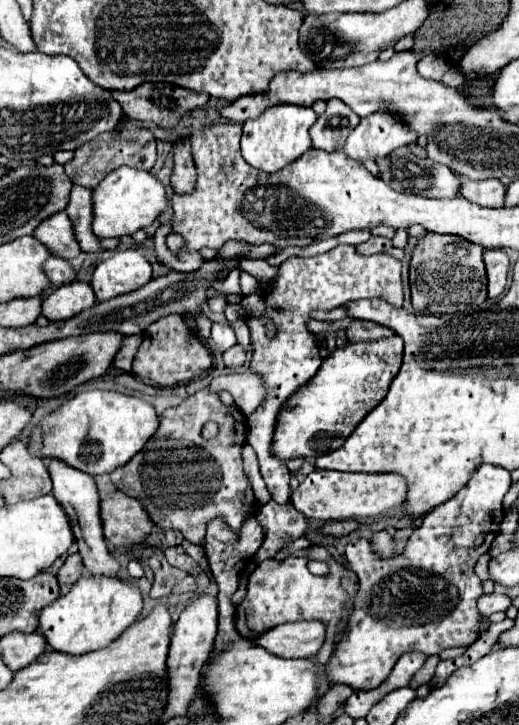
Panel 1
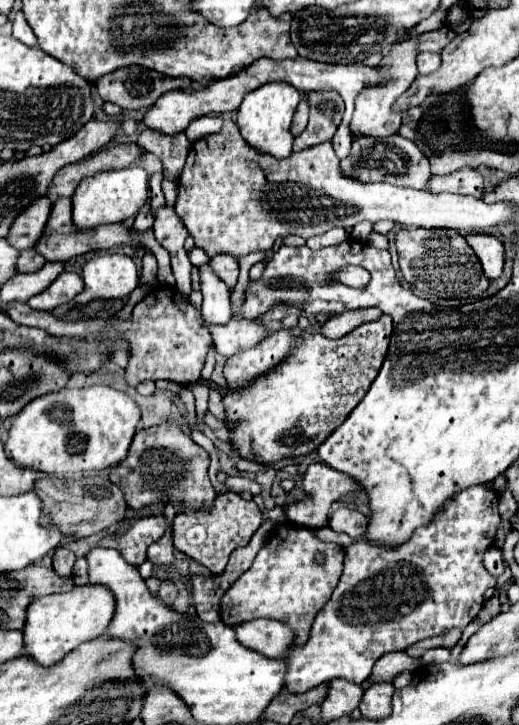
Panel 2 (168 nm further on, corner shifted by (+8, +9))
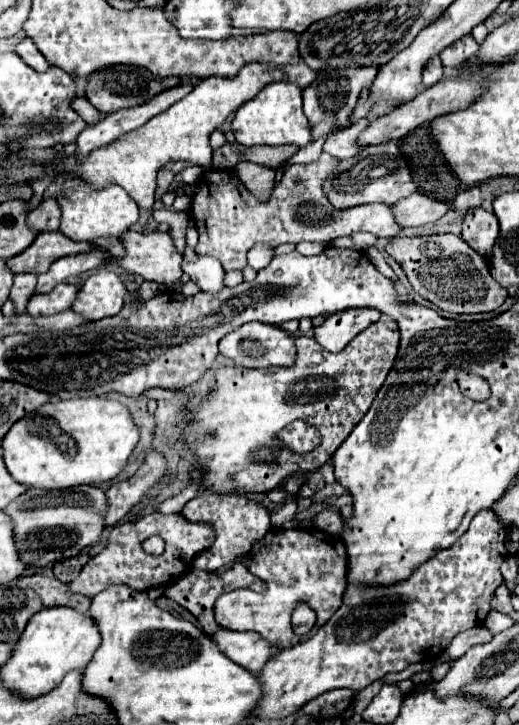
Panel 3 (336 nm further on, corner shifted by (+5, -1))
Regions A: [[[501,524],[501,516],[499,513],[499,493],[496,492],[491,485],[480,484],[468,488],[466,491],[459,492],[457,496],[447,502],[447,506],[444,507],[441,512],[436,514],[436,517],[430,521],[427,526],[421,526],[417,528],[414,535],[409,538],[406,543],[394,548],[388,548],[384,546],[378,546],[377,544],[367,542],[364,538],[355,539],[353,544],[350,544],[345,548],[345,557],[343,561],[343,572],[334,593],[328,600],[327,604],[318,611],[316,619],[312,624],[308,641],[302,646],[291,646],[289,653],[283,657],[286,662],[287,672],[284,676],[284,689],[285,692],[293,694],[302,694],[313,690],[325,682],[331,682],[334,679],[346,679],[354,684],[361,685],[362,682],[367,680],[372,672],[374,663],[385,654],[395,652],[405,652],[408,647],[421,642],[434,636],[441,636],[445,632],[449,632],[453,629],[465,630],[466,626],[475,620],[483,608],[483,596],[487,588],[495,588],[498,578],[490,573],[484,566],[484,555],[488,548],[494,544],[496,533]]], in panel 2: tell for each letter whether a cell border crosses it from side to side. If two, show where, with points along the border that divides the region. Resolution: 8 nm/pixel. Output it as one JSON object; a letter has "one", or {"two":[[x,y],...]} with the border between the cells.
{"A":"one"}

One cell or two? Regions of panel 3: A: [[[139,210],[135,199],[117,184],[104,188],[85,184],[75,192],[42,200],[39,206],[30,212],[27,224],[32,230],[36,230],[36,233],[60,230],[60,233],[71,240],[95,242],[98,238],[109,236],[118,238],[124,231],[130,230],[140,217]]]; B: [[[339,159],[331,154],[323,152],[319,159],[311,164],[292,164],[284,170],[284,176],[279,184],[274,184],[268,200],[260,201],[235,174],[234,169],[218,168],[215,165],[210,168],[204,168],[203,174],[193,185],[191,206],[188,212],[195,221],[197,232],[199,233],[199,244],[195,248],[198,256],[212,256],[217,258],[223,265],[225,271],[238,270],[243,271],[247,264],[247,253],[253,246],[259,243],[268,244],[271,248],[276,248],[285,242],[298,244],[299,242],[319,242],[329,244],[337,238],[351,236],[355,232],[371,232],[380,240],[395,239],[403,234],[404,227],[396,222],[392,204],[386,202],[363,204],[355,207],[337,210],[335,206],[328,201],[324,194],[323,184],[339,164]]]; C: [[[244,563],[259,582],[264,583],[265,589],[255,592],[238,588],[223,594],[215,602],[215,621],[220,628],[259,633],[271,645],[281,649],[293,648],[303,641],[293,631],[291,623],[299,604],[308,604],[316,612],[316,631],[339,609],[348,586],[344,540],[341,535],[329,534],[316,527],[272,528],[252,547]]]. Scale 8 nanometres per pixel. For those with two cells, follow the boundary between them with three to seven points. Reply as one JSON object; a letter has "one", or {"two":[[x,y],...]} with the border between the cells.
{"A":{"two":[[57,196],[60,209],[58,229]]},"B":"one","C":"one"}

